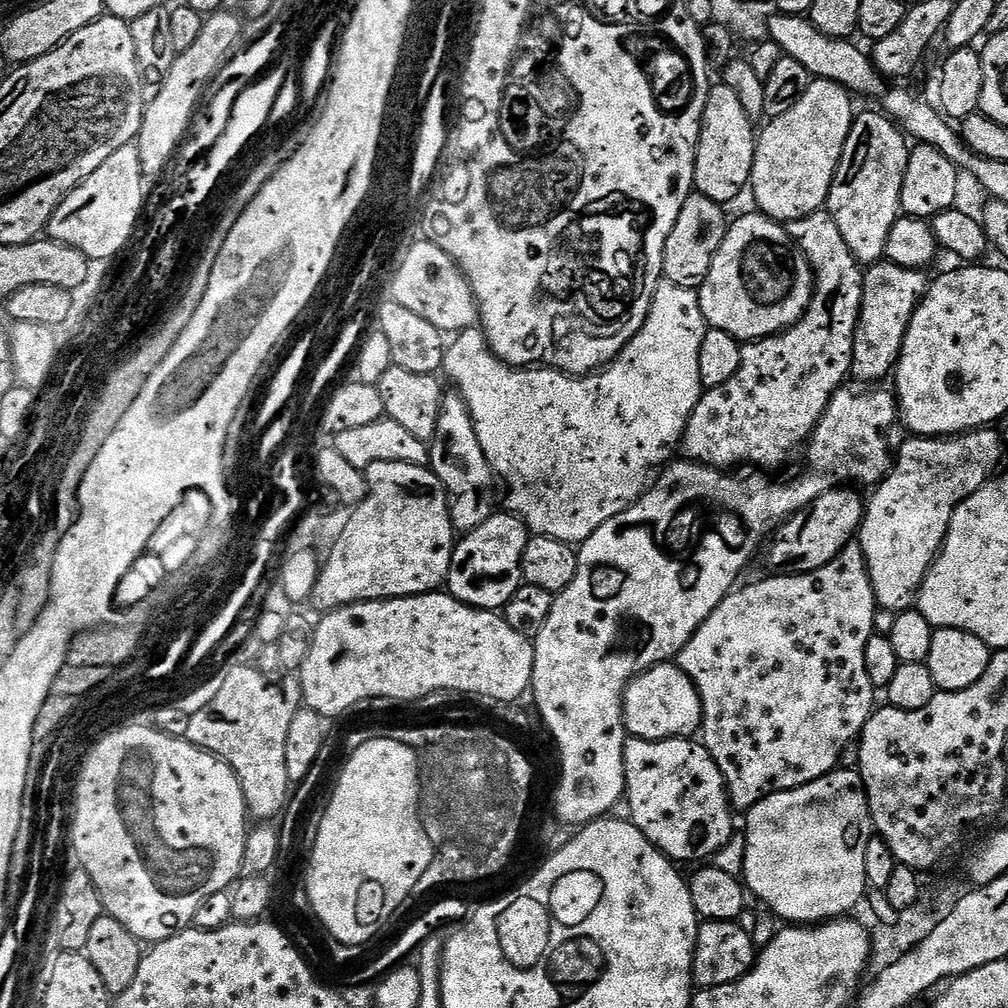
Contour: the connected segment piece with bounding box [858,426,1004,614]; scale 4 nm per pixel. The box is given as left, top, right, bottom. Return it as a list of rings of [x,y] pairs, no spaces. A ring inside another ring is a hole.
[[[992,426],[976,428],[951,438],[912,436],[901,446],[900,456],[898,452],[888,475],[875,485],[876,493],[872,500],[870,496],[864,509],[858,543],[866,558],[874,598],[885,613],[895,614],[915,605],[922,582],[944,544],[954,510],[1001,471],[1004,444],[996,430]]]

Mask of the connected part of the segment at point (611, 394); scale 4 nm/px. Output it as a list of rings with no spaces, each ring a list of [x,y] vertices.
[[[661,279],[660,285],[656,287],[656,293],[652,299],[652,308],[648,312],[642,330],[638,330],[635,338],[618,353],[611,364],[595,374],[574,376],[566,372],[557,372],[555,368],[547,366],[514,368],[511,364],[502,362],[496,355],[488,351],[488,340],[479,327],[473,326],[465,332],[455,333],[453,340],[456,341],[453,344],[451,341],[450,344],[450,363],[447,365],[446,372],[452,375],[452,380],[456,383],[453,384],[455,391],[459,392],[470,410],[470,418],[474,422],[474,434],[478,434],[482,454],[486,454],[486,458],[497,477],[503,483],[504,480],[508,483],[507,511],[521,518],[527,524],[529,533],[579,546],[583,544],[586,538],[590,538],[590,534],[594,534],[594,530],[598,530],[598,526],[610,522],[610,518],[622,514],[629,506],[640,501],[640,497],[648,491],[653,483],[654,473],[663,469],[675,457],[672,455],[677,455],[680,442],[684,439],[684,431],[698,406],[700,397],[706,391],[702,378],[698,374],[698,354],[702,351],[702,338],[705,331],[706,325],[700,309],[699,291],[694,288],[674,286],[674,282]]]

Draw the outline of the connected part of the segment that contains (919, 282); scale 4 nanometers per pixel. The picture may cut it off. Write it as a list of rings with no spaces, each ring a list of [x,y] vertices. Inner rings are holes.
[[[877,262],[864,272],[864,285],[862,286],[862,306],[860,317],[854,330],[854,354],[852,355],[851,379],[860,386],[876,386],[884,379],[893,375],[896,363],[902,350],[902,342],[906,338],[906,330],[910,330],[910,320],[924,301],[928,293],[930,276],[927,271],[919,268],[903,268],[897,264]]]

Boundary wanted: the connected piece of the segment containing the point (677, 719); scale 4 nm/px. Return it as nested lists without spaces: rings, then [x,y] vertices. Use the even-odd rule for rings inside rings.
[[[675,663],[655,664],[649,672],[635,676],[624,692],[624,730],[638,740],[679,740],[692,738],[701,731],[704,711],[694,682]]]

